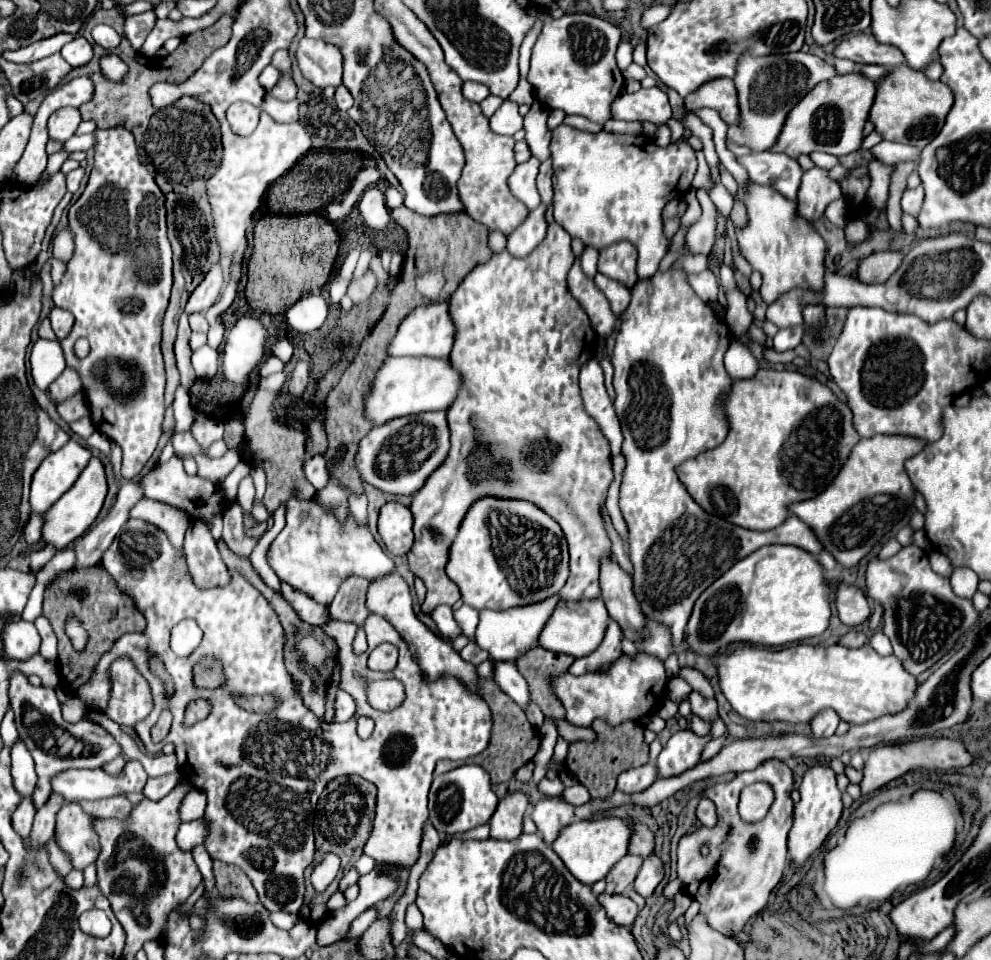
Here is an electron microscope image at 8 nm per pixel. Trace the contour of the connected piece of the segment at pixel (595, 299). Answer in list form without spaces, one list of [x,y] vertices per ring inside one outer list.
[[[580,258],[574,262],[568,274],[568,288],[572,296],[586,308],[592,328],[598,336],[608,336],[612,332],[612,326],[616,322],[616,316],[610,312],[606,296],[596,288],[594,280],[588,278],[580,268]]]

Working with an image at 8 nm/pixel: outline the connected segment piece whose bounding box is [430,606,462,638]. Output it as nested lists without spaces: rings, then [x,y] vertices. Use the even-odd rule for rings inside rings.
[[[438,606],[438,610],[432,612],[430,616],[436,622],[436,626],[438,626],[438,630],[440,630],[440,634],[444,638],[456,638],[456,636],[462,634],[458,624],[456,624],[456,620],[454,620],[454,616],[452,616],[452,608],[450,606]]]

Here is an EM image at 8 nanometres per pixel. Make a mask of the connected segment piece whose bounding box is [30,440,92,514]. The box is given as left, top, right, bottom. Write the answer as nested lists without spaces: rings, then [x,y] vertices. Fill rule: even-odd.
[[[70,440],[60,450],[52,452],[42,460],[32,478],[30,488],[30,504],[32,510],[42,514],[46,512],[62,494],[68,490],[80,472],[86,468],[92,458],[90,450],[82,448],[78,442]]]

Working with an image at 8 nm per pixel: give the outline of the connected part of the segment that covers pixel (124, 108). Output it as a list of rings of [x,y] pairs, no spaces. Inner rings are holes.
[[[114,6],[110,10],[104,10],[104,8],[94,10],[94,14],[90,16],[90,20],[84,26],[84,38],[88,38],[88,42],[92,44],[94,58],[84,66],[74,68],[63,78],[63,81],[69,82],[76,76],[90,76],[94,80],[94,86],[96,86],[94,98],[88,104],[80,106],[82,120],[94,120],[98,128],[112,128],[116,124],[126,126],[136,136],[136,146],[138,146],[142,164],[152,172],[156,184],[160,186],[160,190],[166,196],[168,240],[170,240],[172,252],[174,252],[174,286],[172,286],[170,306],[168,306],[166,316],[164,316],[162,354],[164,354],[164,364],[166,364],[166,406],[170,406],[174,400],[174,390],[180,382],[176,360],[174,360],[174,350],[172,350],[174,340],[176,340],[178,318],[184,312],[184,306],[186,306],[192,290],[204,280],[206,272],[220,258],[204,182],[220,166],[222,142],[220,142],[220,124],[214,118],[208,104],[202,104],[200,100],[194,100],[194,98],[180,98],[176,104],[158,110],[150,104],[148,94],[144,94],[144,92],[148,92],[150,86],[160,82],[160,80],[184,82],[186,78],[190,78],[216,48],[222,48],[230,40],[232,16],[224,14],[214,26],[182,38],[180,50],[168,54],[166,58],[146,58],[144,54],[134,50],[126,38],[122,38],[120,46],[114,50],[104,50],[92,40],[90,30],[96,24],[110,24],[112,28],[120,28],[120,34],[122,34],[124,32],[122,30],[124,20],[126,20],[126,16],[120,12],[118,6]],[[108,52],[120,56],[126,62],[128,78],[124,78],[124,82],[108,82],[104,78],[104,74],[100,74],[100,58]]]

